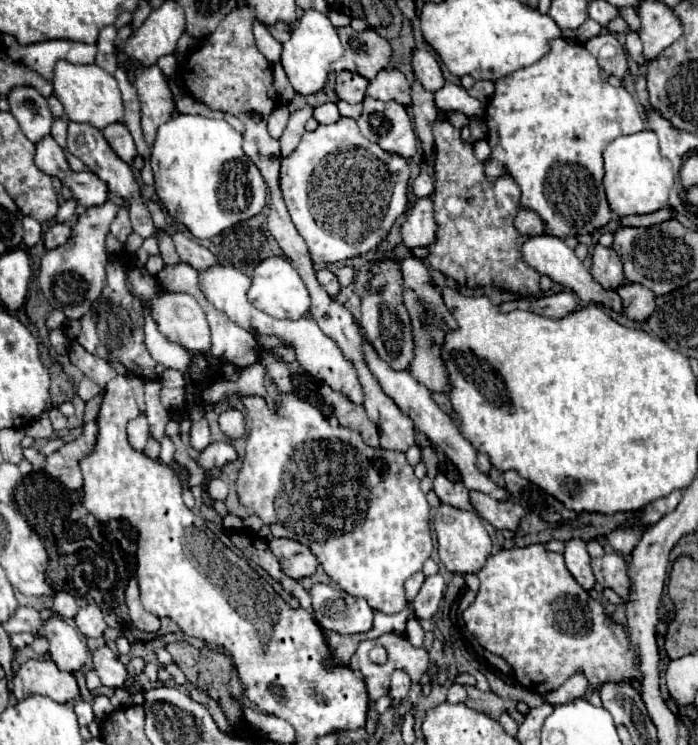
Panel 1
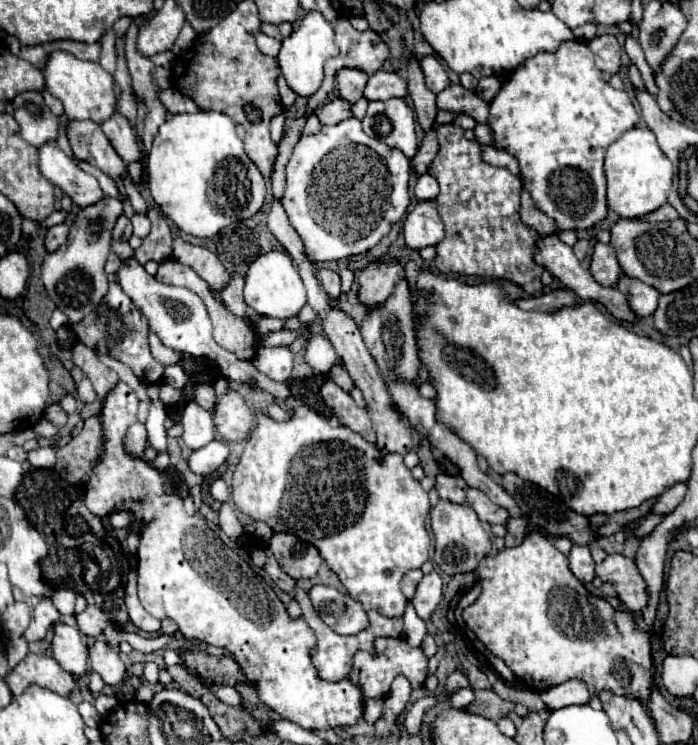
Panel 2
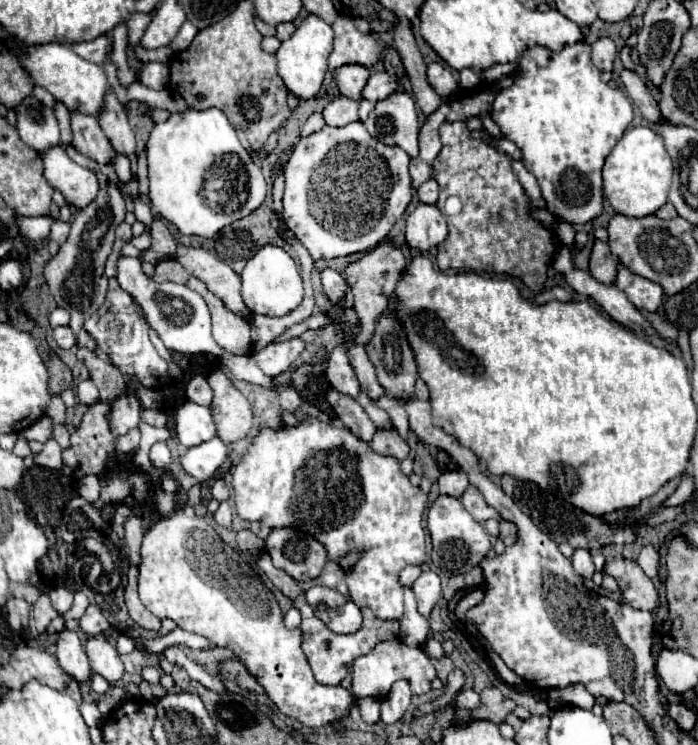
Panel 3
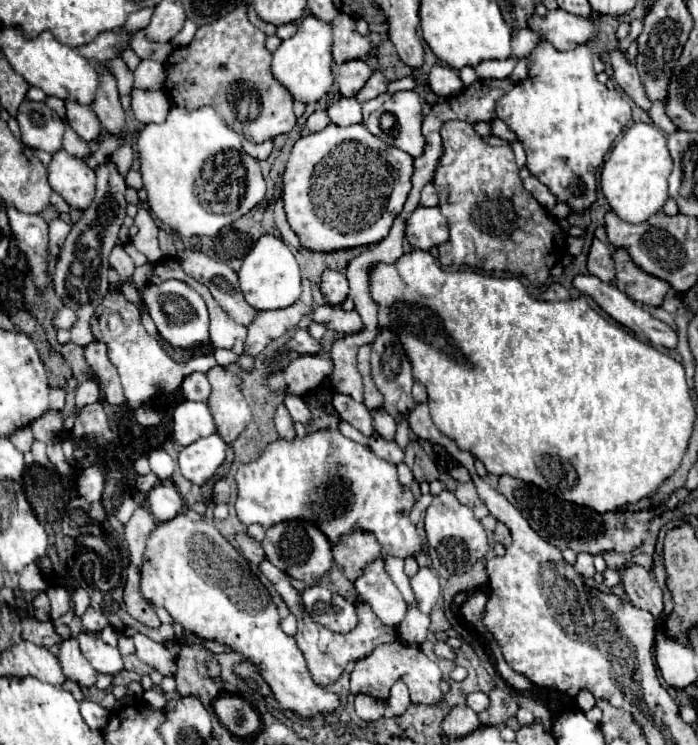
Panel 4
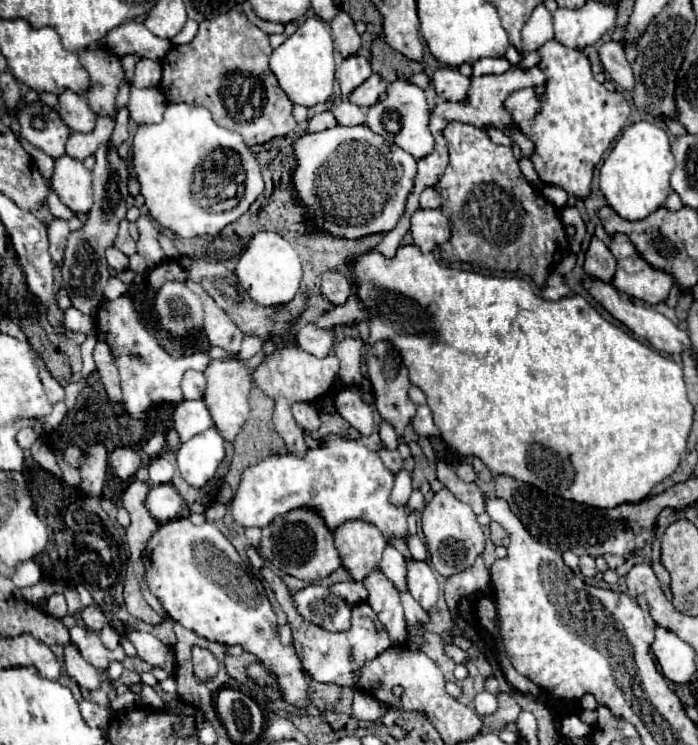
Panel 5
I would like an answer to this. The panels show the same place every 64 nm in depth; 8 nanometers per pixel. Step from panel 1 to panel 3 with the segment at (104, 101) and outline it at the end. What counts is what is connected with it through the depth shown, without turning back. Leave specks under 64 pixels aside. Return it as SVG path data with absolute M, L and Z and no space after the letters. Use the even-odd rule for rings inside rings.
M56 42L42 46L28 46L26 54L28 56L18 54L18 58L22 58L22 66L26 66L30 74L34 74L34 82L38 86L44 86L70 112L78 110L82 114L98 116L104 110L104 98L106 92L110 90L110 84L100 64L86 62L78 54L74 54L66 44L56 44Z

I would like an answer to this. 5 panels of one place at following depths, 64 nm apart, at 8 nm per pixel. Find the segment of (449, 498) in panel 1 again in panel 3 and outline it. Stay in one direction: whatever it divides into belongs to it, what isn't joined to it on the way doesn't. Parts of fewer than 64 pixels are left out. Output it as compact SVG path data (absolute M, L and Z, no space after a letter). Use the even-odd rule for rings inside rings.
M444 472L438 478L440 494L452 496L452 498L462 498L464 490L468 488L468 478L464 472Z

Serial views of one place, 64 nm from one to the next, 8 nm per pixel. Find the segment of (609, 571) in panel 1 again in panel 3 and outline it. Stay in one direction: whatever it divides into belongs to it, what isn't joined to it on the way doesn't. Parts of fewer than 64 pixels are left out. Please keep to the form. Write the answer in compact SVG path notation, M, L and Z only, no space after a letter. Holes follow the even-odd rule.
M618 556L604 564L602 574L608 574L618 582L626 604L630 604L636 610L656 612L658 592L654 588L654 582L646 578L642 568L634 560Z

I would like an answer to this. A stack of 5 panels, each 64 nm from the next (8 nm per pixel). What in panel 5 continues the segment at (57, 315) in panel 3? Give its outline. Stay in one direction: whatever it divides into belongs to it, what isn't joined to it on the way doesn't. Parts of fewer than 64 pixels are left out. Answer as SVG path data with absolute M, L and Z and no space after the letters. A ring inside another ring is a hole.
M68 308L64 312L64 328L72 330L72 332L84 332L84 334L94 334L96 326L94 326L94 318L86 318L86 314L82 314L80 310Z

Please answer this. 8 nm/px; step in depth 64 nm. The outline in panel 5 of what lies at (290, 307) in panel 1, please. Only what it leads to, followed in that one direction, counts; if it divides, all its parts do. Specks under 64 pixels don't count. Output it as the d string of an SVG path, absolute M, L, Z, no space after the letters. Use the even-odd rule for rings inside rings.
M258 232L248 248L244 250L238 266L236 266L236 276L240 286L248 292L252 302L260 306L284 306L288 304L300 290L300 278L302 278L302 268L296 250L278 236L276 232Z

